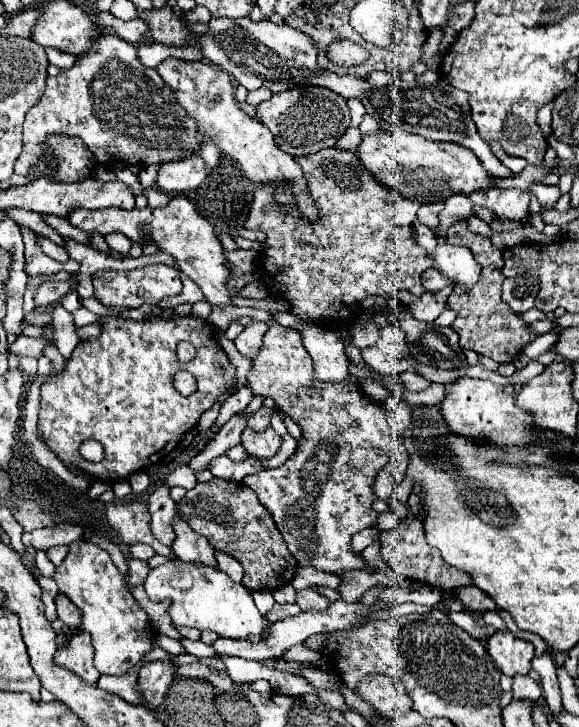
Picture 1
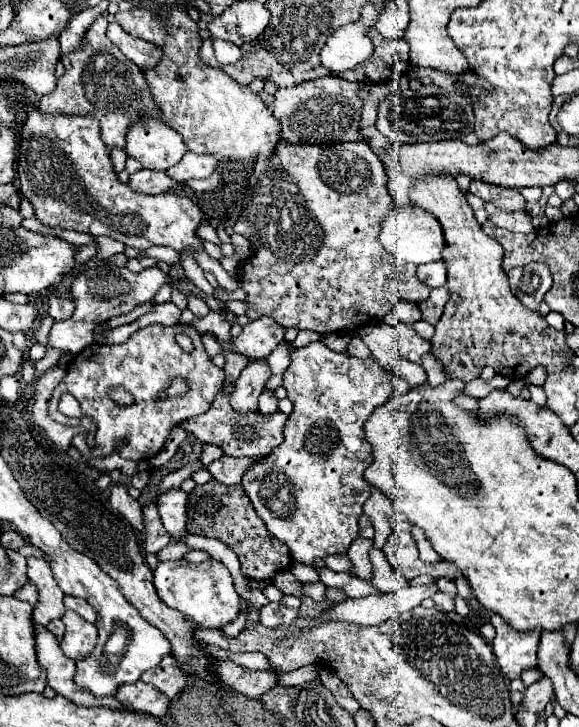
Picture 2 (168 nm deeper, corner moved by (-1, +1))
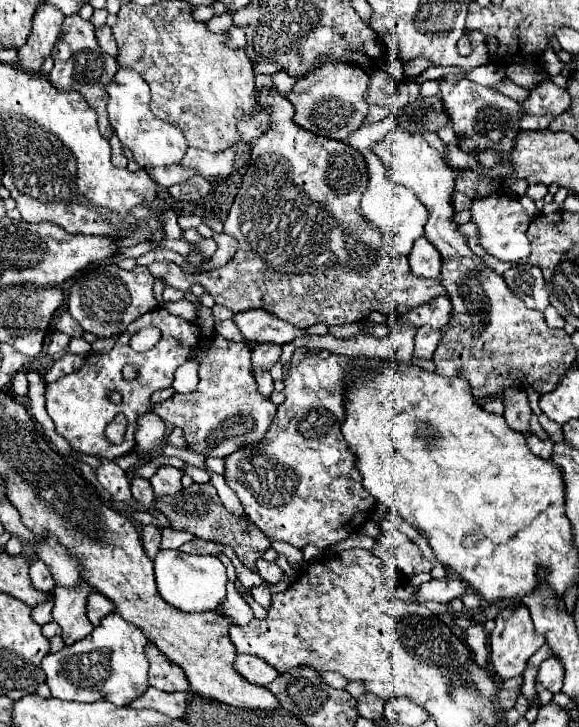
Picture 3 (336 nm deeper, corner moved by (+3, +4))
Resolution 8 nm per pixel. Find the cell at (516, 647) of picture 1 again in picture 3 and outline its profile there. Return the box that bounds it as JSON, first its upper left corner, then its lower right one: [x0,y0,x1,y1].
[490,605,544,679]

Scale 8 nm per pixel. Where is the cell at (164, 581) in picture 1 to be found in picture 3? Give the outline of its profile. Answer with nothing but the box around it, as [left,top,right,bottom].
[154,549,226,611]

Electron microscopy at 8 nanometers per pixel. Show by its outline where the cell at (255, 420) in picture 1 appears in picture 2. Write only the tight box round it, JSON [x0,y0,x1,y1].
[258,388,278,414]

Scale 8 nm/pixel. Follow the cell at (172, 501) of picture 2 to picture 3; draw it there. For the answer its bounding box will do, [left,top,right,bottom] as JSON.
[150,467,182,497]

